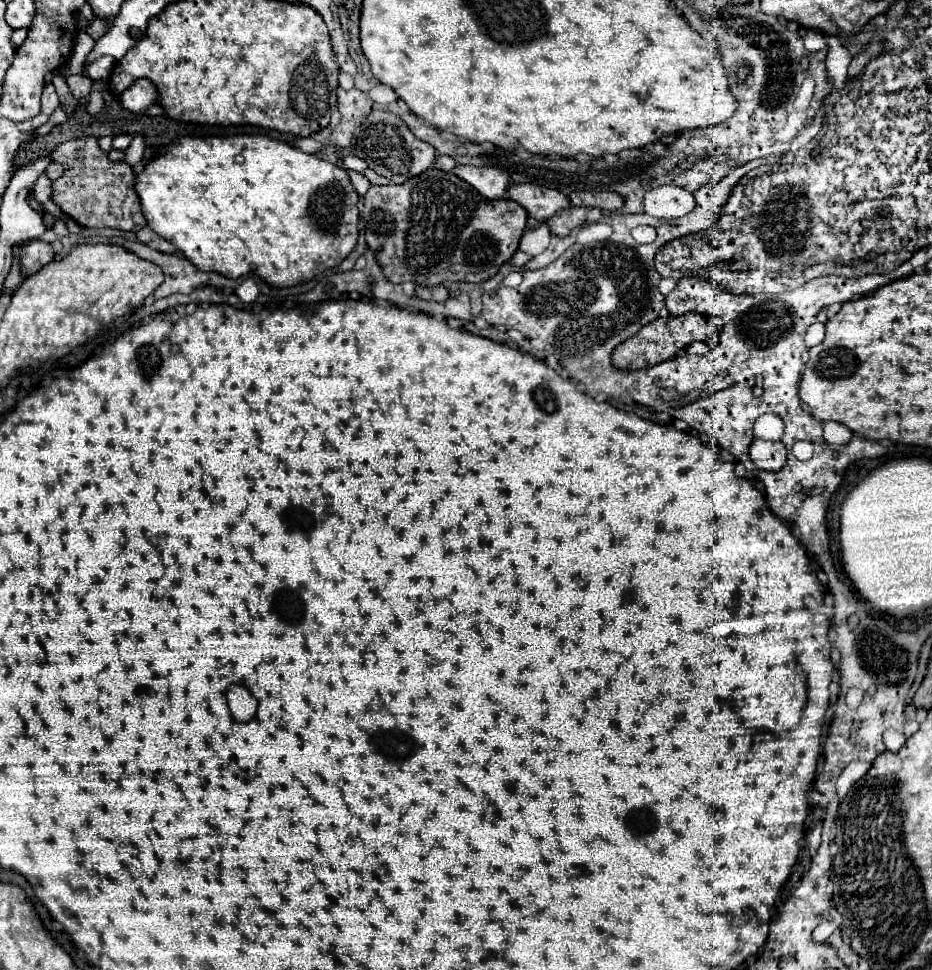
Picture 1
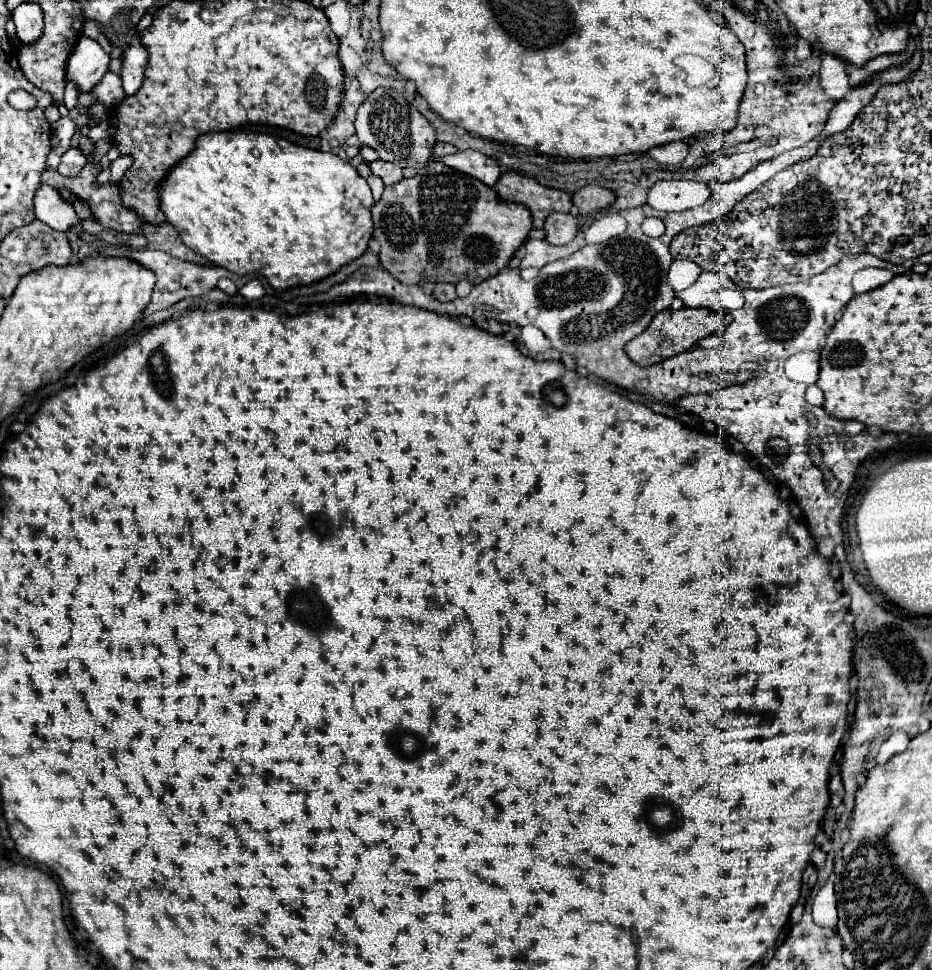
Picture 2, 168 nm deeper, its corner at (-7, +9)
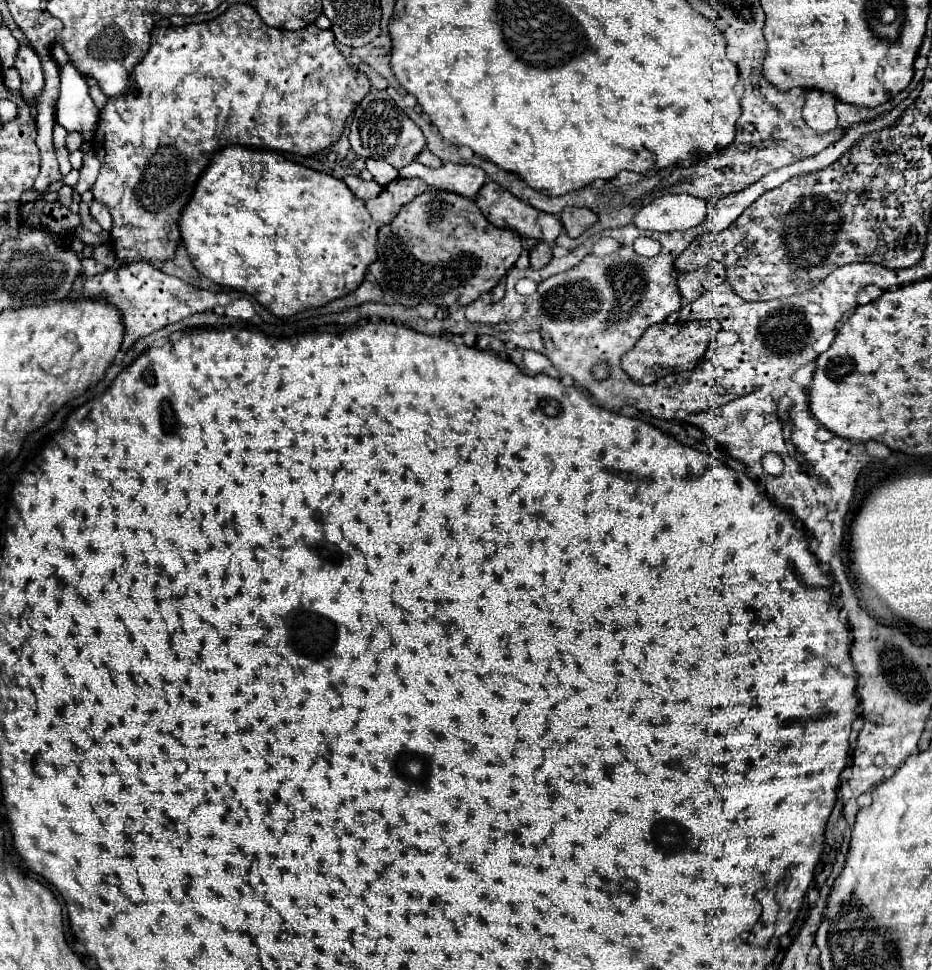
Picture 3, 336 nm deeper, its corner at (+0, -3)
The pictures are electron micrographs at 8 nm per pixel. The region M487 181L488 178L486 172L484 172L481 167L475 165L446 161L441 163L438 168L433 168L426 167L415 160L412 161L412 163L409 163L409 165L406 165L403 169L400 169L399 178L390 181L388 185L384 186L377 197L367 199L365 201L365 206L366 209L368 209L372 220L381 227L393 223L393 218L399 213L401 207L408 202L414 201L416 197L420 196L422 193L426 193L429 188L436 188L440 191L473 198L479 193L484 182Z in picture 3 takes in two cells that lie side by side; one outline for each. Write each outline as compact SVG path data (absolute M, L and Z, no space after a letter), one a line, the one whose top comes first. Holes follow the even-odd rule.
M415 160L400 169L399 178L424 180L429 188L467 198L476 196L484 182L488 181L486 172L481 167L452 161L443 162L438 168L433 168Z
M396 178L384 186L377 197L367 199L365 206L372 220L381 227L393 223L401 207L428 190L429 186L424 180Z

